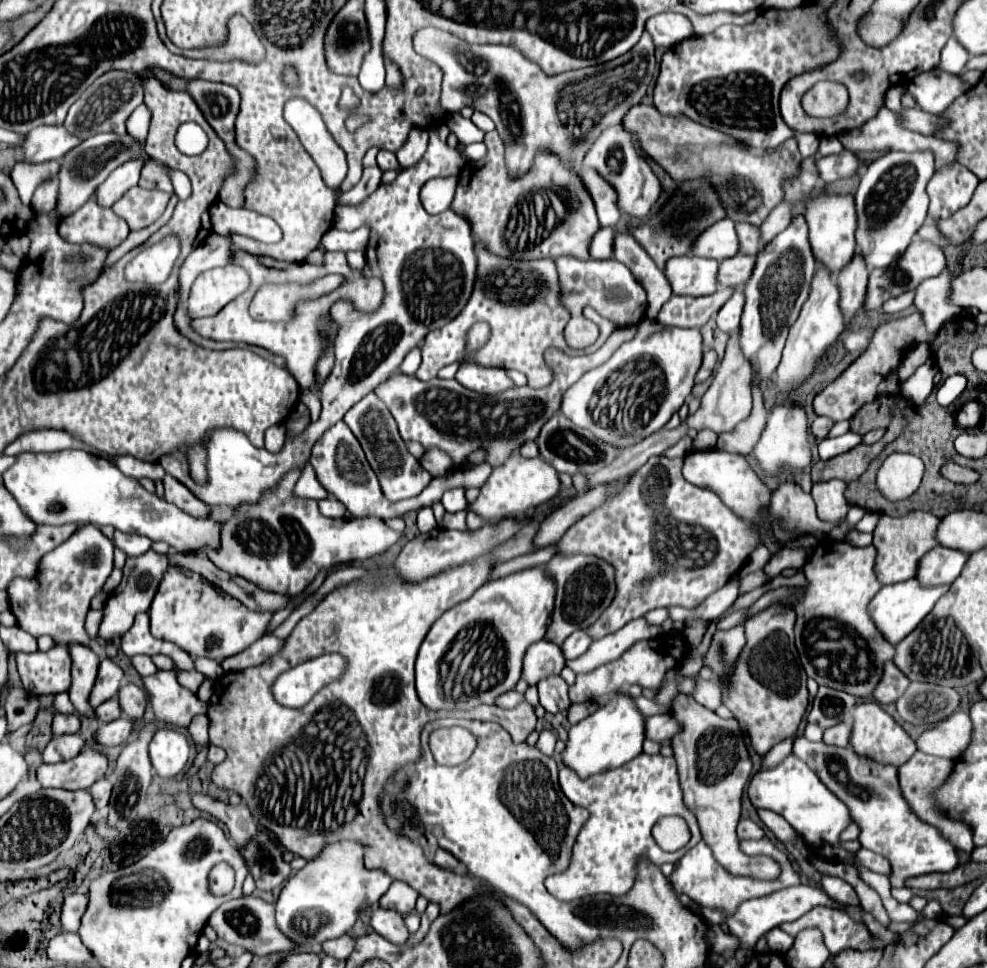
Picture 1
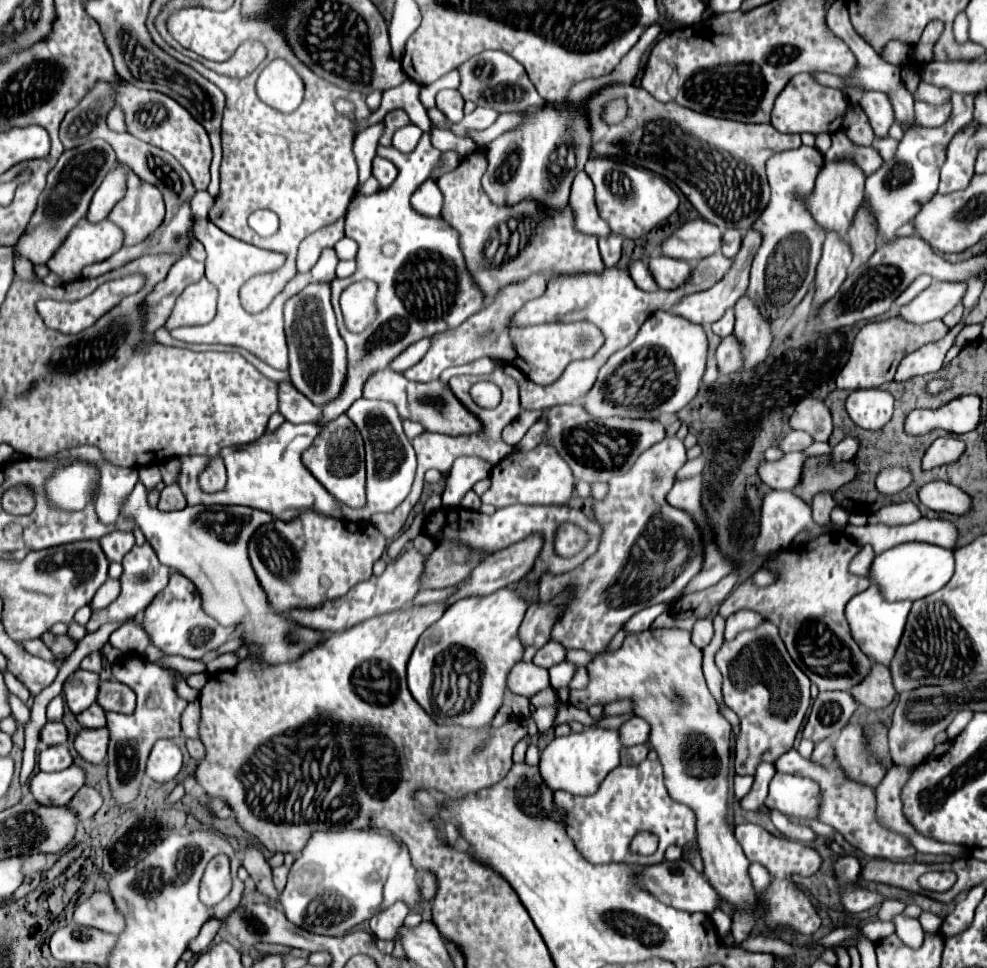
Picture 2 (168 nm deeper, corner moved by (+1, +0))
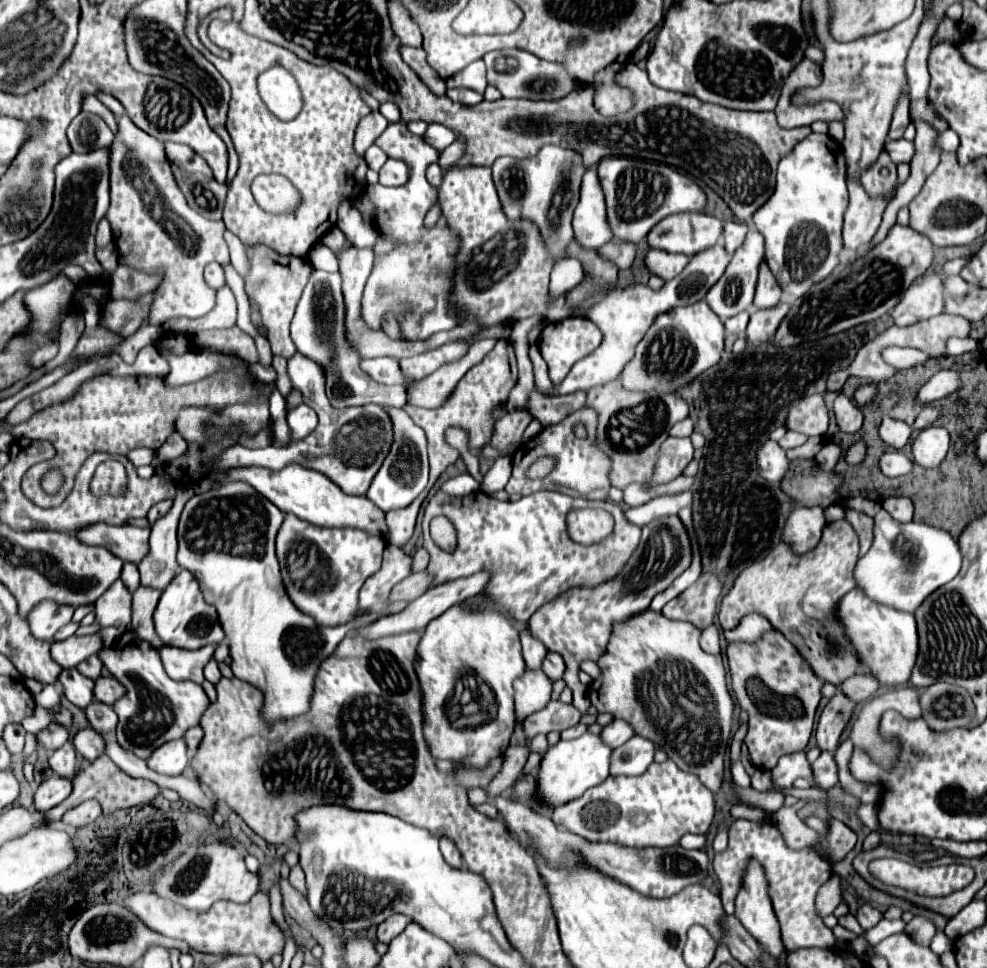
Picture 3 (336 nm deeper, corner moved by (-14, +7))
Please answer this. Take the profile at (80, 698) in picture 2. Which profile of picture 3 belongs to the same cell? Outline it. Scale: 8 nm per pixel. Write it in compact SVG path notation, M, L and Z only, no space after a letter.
M63 669L59 673L59 683L63 685L65 697L73 705L85 709L93 701L93 685L95 683L87 677L83 677L77 669Z

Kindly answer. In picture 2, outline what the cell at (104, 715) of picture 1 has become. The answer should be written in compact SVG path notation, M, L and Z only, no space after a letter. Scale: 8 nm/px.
M92 704L88 710L76 716L84 728L104 728L106 726L106 710L100 704Z

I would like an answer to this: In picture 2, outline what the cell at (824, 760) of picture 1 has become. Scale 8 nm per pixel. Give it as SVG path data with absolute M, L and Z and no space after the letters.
M792 748L784 756L780 756L774 762L774 766L778 772L810 776L812 780L816 780L822 790L822 806L824 806L824 808L820 808L820 822L836 828L854 848L862 850L866 856L886 858L886 860L906 860L906 858L916 856L916 848L912 848L912 842L908 838L904 838L904 834L888 830L878 820L878 816L876 816L876 788L852 780L838 766L820 766L820 764L812 762L810 758L802 758L796 748Z

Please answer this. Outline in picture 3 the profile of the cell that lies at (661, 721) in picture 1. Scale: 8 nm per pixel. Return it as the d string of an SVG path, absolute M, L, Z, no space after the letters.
M621 719L617 721L611 721L609 725L605 725L599 733L599 737L603 737L603 741L607 741L607 745L611 745L611 749L623 745L627 739L631 739L635 733L633 733L633 727Z

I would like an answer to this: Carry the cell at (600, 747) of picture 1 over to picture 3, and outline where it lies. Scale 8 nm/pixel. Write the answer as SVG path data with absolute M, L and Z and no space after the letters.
M591 733L581 735L573 741L559 741L555 747L549 747L541 759L537 781L539 781L539 801L547 801L547 809L555 809L581 797L589 787L599 785L609 777L609 753L611 749Z

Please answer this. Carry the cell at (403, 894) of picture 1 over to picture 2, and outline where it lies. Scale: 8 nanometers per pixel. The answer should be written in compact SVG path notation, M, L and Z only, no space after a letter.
M400 900L396 904L392 904L390 908L386 908L384 912L370 918L370 928L376 934L376 938L392 940L396 936L396 930L402 926L404 918L408 916L408 912L410 912L410 908Z

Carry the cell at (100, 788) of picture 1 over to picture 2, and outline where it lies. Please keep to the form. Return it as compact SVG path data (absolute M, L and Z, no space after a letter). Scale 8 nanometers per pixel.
M82 786L80 792L74 796L74 800L68 806L72 806L78 812L80 820L86 820L86 818L92 818L100 810L102 796L100 796L100 792L96 788Z

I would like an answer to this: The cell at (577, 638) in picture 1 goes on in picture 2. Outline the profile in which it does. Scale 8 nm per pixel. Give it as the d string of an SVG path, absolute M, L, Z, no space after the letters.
M552 640L552 642L548 642L546 646L542 646L542 648L536 652L534 662L540 664L542 668L550 668L550 666L566 660L566 652L568 652L568 650L566 650L562 644L556 644L556 642Z

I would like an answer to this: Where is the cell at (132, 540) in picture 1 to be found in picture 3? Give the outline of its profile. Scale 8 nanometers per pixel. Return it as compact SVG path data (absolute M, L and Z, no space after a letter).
M87 525L87 529L79 529L79 533L73 535L87 545L107 547L111 553L131 563L139 563L149 553L149 527Z

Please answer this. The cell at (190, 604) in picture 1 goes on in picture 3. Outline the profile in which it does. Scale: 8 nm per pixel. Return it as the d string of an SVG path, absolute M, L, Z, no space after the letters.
M187 569L179 571L175 575L175 579L171 581L171 585L167 585L163 589L163 595L161 595L155 615L153 615L153 621L155 621L155 631L163 639L163 643L181 647L181 649L199 649L199 647L205 647L211 643L217 645L225 637L225 633L219 625L219 619L217 619L217 611L203 601L199 585Z

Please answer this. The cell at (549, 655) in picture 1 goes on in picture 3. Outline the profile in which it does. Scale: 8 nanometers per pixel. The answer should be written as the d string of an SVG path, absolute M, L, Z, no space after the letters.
M525 671L523 677L515 681L515 721L523 723L535 711L541 711L551 699L551 681L545 673L539 671Z

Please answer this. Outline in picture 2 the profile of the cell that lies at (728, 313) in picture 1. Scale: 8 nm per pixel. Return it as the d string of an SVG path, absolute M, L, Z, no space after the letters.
M730 308L718 322L712 324L712 330L720 336L720 338L726 338L732 334L734 330L734 308Z

